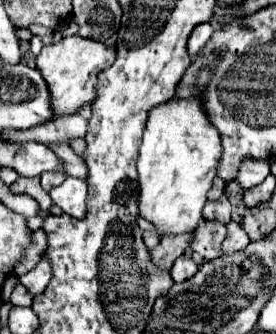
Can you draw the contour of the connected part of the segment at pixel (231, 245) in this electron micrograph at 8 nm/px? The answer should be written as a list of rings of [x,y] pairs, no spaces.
[[[229,221],[227,223],[227,239],[223,241],[223,253],[235,253],[239,249],[245,249],[249,243],[251,241],[249,241],[247,233],[243,233],[241,223]]]

